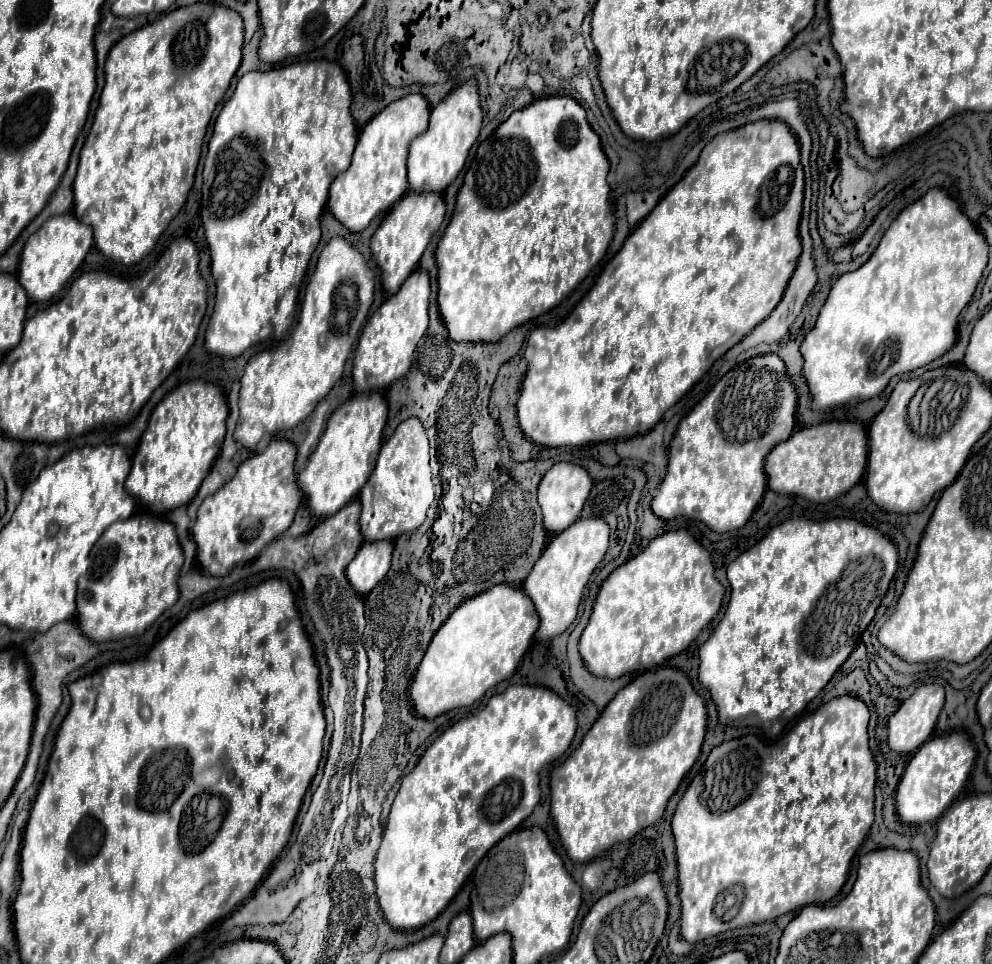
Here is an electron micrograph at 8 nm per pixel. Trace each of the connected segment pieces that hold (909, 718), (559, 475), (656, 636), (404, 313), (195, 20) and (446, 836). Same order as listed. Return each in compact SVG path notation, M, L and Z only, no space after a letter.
M922 684L902 702L888 720L888 744L900 754L912 754L932 734L938 714L944 706L944 688L940 684Z
M560 462L560 464L554 464L546 476L542 478L540 486L538 486L538 504L542 508L542 522L544 522L544 528L552 534L558 534L562 530L566 530L572 522L576 522L576 518L580 516L588 496L590 496L590 490L592 490L592 478L590 474L586 472L586 468L582 466L576 466L576 464L570 464L570 462Z
M674 530L654 538L638 556L616 568L602 584L588 626L580 638L580 654L588 670L596 676L620 678L638 670L650 670L664 660L684 652L696 636L712 622L724 600L724 586L714 578L710 552L698 544L690 532Z
M416 270L412 272L406 282L400 286L396 294L392 294L366 322L364 332L358 340L356 354L354 354L354 388L356 392L370 392L370 390L386 390L394 380L404 378L412 366L414 350L420 342L420 338L426 334L428 328L428 296L430 296L430 278L428 272Z
M192 4L124 36L106 58L106 84L94 124L80 152L74 180L74 214L92 226L96 248L122 264L140 262L178 214L194 184L202 142L216 104L240 66L244 24L240 14L220 4Z
M510 686L506 692L492 696L490 702L480 710L480 714L474 714L466 720L456 722L454 726L450 726L444 734L440 734L424 752L424 756L420 758L420 762L416 764L416 768L402 780L402 786L398 790L398 796L392 804L384 834L382 834L382 842L376 854L376 874L374 874L374 882L376 882L376 894L378 894L378 904L384 912L384 918L388 924L392 924L398 930L416 930L422 928L424 924L432 922L448 904L450 900L458 894L458 890L462 888L462 884L466 882L466 878L472 874L472 870L476 868L476 864L480 862L480 858L504 836L508 836L510 832L514 832L534 810L534 806L540 802L540 772L544 766L552 764L554 760L558 760L572 744L572 738L576 734L576 712L570 704L566 704L556 692L544 688L544 686Z

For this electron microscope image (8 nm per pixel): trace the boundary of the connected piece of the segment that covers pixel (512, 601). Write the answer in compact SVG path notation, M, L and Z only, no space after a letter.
M496 584L490 590L464 600L434 634L410 688L414 710L422 718L472 706L498 682L510 678L538 630L538 614L532 600L516 586Z

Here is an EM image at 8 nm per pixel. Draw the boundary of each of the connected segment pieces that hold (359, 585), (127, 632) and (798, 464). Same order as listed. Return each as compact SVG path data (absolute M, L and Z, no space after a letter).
M390 540L364 542L356 558L348 564L346 574L358 594L368 594L390 570L394 544Z
M136 514L112 524L90 552L90 568L78 580L76 620L94 642L144 634L178 600L178 572L184 556L172 522Z
M830 420L796 430L766 456L768 488L778 494L802 496L810 502L830 502L860 482L868 464L868 434L860 420Z

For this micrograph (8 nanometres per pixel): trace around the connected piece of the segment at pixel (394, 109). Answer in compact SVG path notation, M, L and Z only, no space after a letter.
M408 94L378 112L360 132L352 164L330 184L328 210L350 232L362 232L374 216L390 210L408 190L406 158L410 142L428 128L430 104L422 94Z

